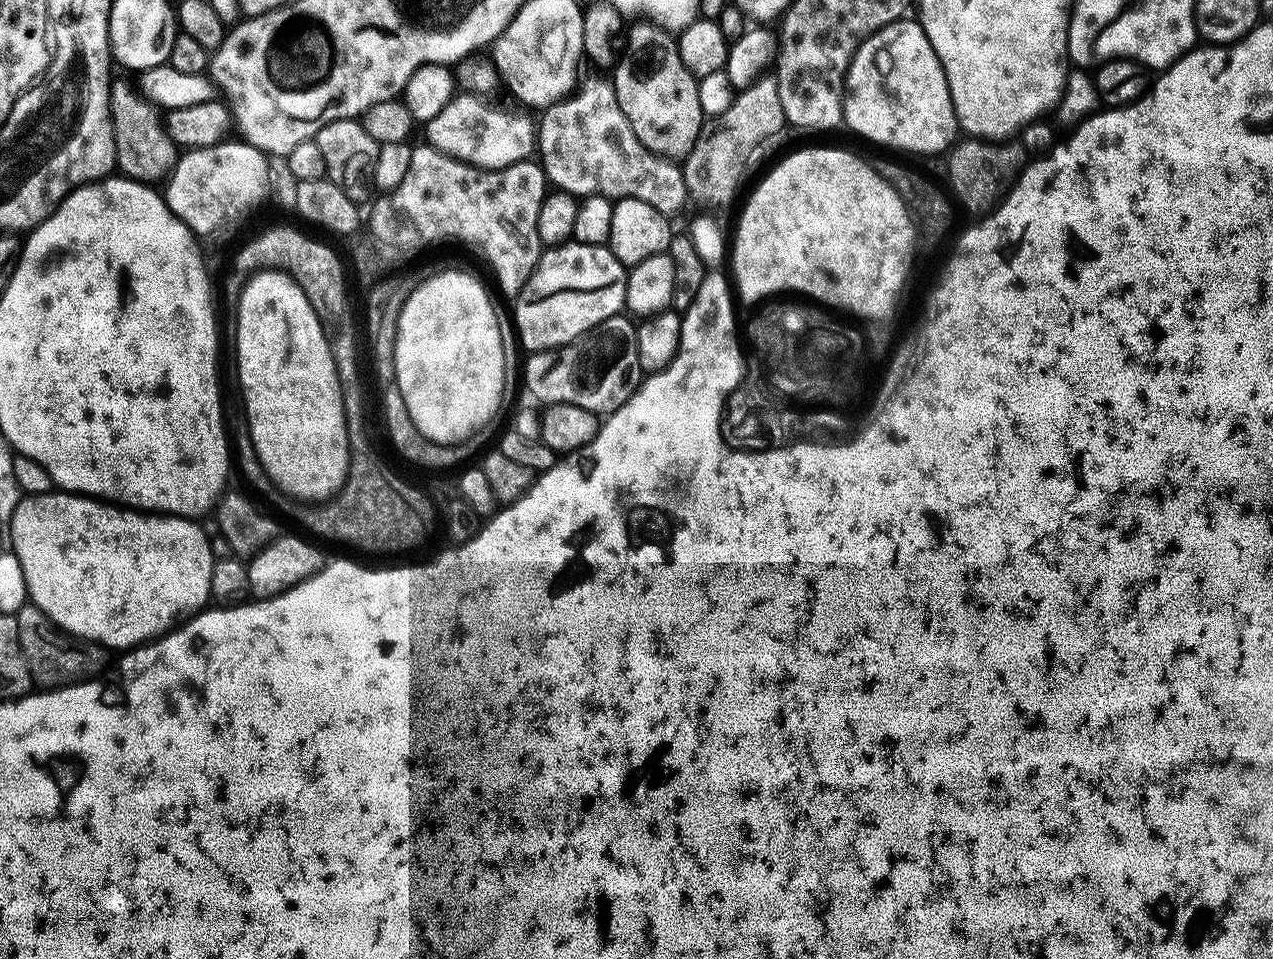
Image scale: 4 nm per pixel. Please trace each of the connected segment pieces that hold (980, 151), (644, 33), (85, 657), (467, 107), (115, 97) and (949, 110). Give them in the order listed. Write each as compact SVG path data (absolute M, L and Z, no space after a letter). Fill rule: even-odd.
M964 138L947 153L946 159L947 187L951 195L957 201L960 199L970 211L987 214L1008 195L1009 188L1016 183L1017 176L1024 170L1026 153L1018 142L989 142Z
M636 22L627 29L628 49L623 49L622 55L617 59L614 71L610 76L610 83L614 94L618 98L618 106L622 106L622 114L626 114L626 122L630 122L630 130L655 156L662 156L673 162L683 161L684 157L694 150L694 142L698 142L698 134L705 122L702 102L698 102L700 85L697 77L686 70L686 62L682 62L679 43L674 39L673 33L665 32L651 22Z
M28 602L15 614L18 622L18 638L22 642L28 668L37 685L45 684L45 689L70 688L72 684L84 684L95 680L105 671L108 664L109 649L61 632L41 608ZM101 671L101 672L100 672Z
M471 94L453 95L452 100L446 106L442 106L442 110L434 114L432 120L427 121L427 143L437 148L442 154L472 164L476 168L505 168L529 159L538 144L538 132L533 121L531 124L524 116L518 116L514 112L503 112L500 108L491 108L488 103L487 99Z
M113 83L112 86L112 129L116 146L116 168L129 180L138 180L142 184L152 184L156 180L163 181L176 167L178 145L168 137L167 129L162 125L162 116L155 104L145 100L135 87L128 84Z
M901 18L885 28L879 28L873 36L860 41L860 48L848 67L848 76L844 79L844 124L852 127L860 136L873 140L876 144L885 144L888 148L901 148L904 152L941 152L947 153L957 143L958 125L954 114L954 102L950 98L950 86L946 82L946 74L942 70L942 62L938 62L938 54L934 54L934 46L930 46L930 38L926 38L926 30L922 30L919 19Z

